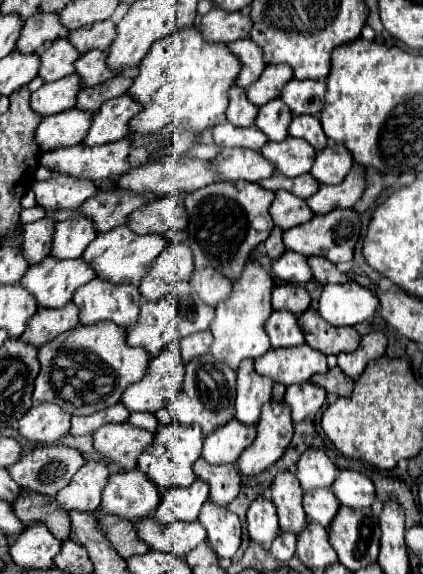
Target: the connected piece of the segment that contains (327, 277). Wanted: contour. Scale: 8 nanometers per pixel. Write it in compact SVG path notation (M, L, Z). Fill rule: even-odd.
M312 257L308 259L308 265L312 269L314 279L320 285L328 285L328 283L346 283L348 277L338 271L338 267L334 263L328 263L328 259L320 259L320 257Z

